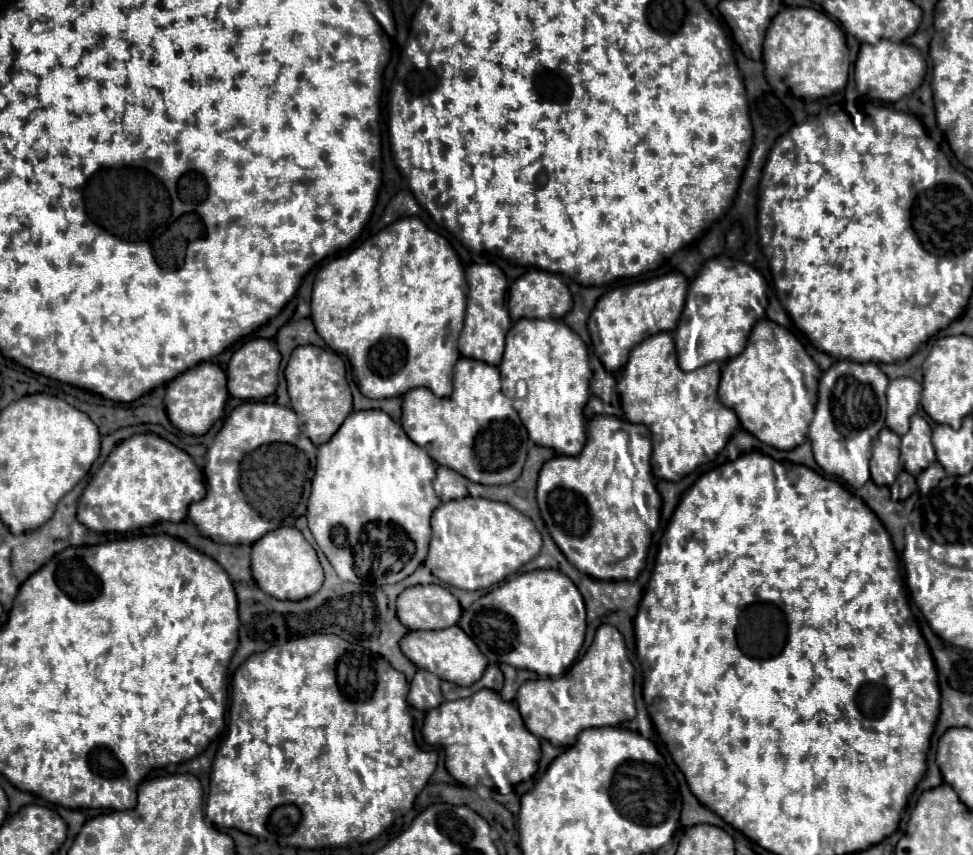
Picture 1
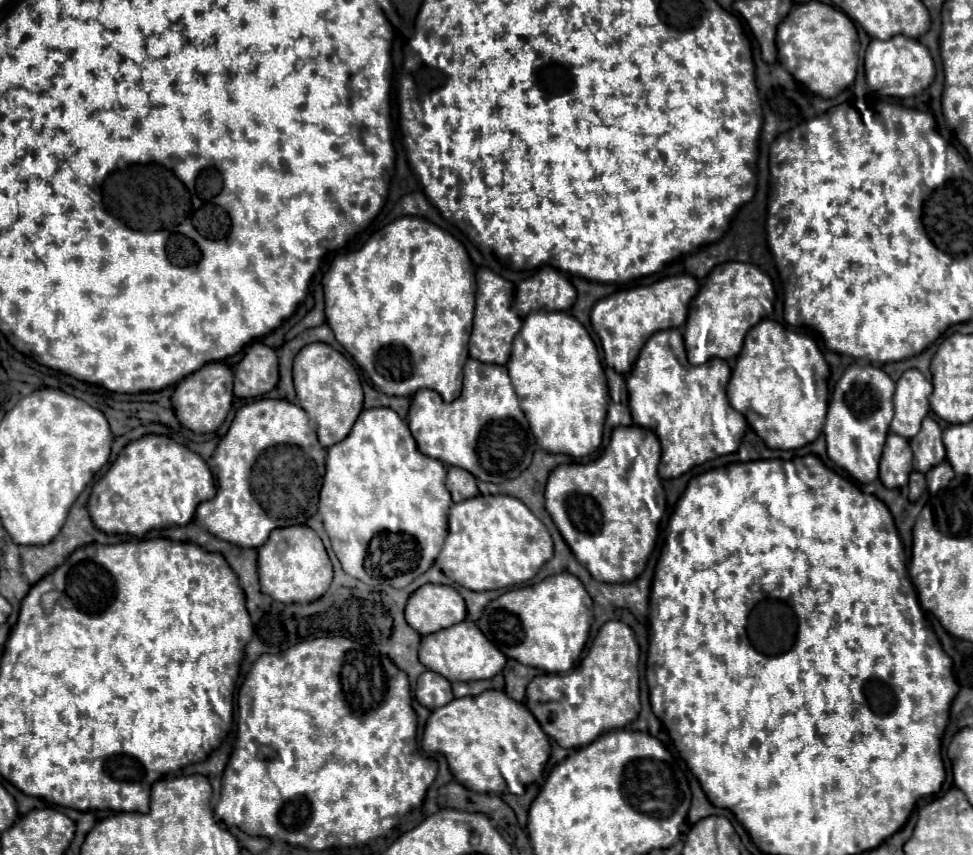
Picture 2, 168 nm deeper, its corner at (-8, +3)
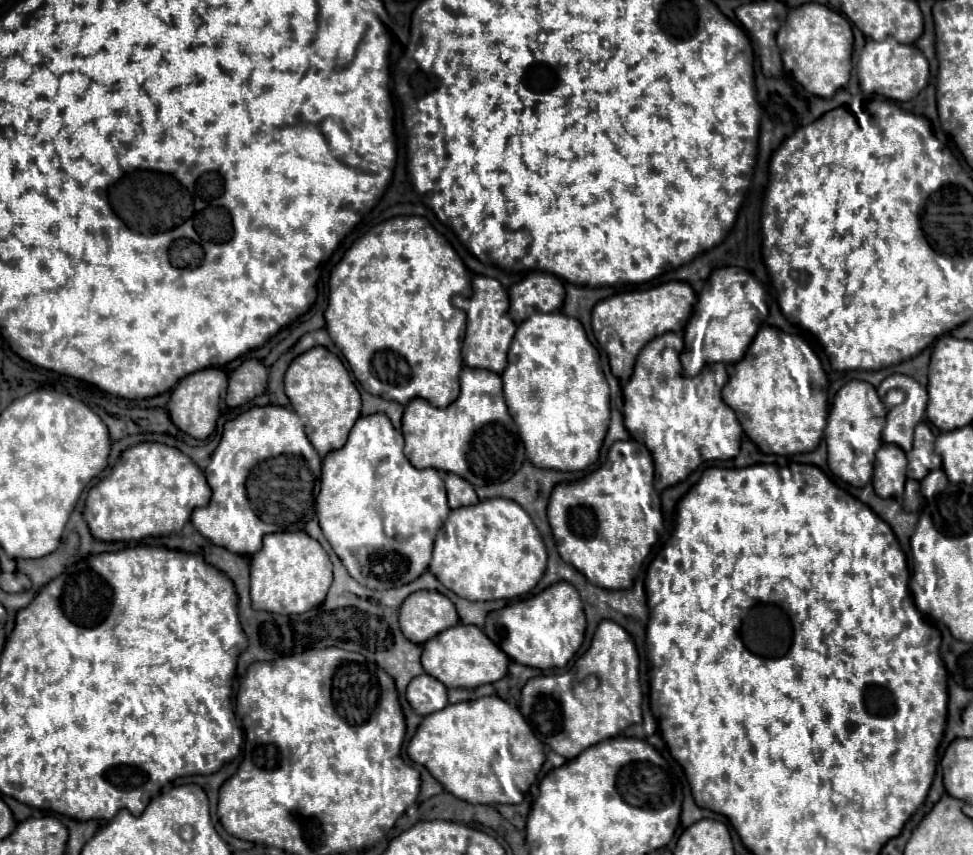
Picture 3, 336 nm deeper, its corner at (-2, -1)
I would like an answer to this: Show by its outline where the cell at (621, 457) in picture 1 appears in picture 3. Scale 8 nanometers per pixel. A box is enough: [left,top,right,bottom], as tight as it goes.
[548,439,662,589]

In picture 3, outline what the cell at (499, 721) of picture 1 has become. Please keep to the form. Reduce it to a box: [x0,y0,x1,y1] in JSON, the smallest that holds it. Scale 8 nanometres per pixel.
[406,695,546,805]

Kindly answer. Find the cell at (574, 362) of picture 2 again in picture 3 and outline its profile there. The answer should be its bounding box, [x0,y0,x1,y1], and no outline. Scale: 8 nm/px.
[498,313,610,471]

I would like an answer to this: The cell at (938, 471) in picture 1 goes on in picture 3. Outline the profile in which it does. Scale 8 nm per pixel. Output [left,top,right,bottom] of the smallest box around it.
[920,469,949,498]

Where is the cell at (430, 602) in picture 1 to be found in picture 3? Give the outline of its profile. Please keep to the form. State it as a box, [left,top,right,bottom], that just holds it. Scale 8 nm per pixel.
[400,591,456,645]

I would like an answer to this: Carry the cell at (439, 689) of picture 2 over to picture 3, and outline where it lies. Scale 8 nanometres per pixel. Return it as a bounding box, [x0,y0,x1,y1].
[406,673,448,717]

